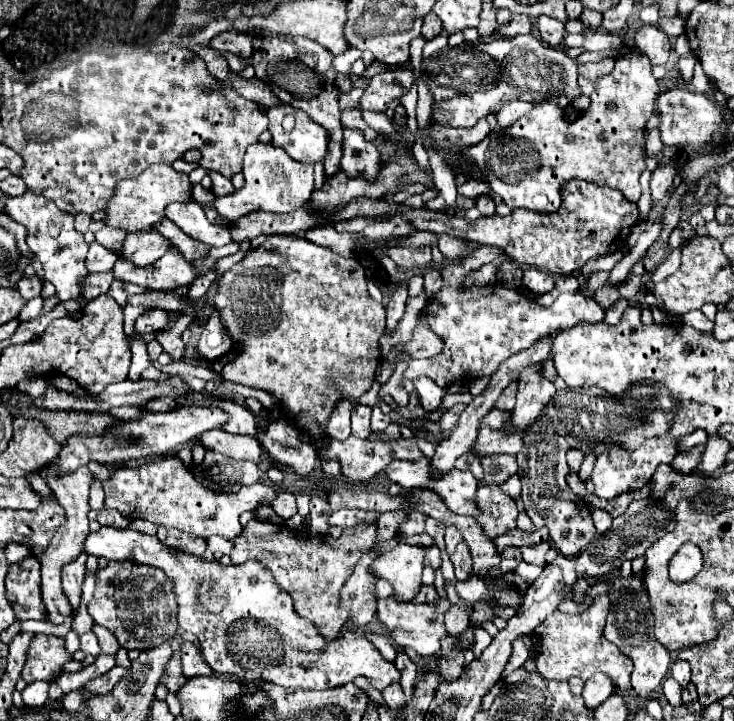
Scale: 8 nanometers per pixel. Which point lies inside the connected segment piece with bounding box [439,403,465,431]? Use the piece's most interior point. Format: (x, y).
(449, 419)

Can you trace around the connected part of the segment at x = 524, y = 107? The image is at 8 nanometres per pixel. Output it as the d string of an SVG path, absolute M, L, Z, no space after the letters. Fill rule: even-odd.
M509 101L505 103L499 111L497 111L497 125L499 127L509 127L511 123L515 123L515 119L523 117L527 111L531 111L531 103L527 101Z

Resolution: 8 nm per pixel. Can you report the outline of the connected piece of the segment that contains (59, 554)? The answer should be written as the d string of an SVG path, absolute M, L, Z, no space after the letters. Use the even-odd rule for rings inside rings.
M41 467L43 473L39 473L45 483L51 487L51 491L55 493L55 497L59 499L59 505L65 509L67 521L63 527L59 527L53 535L53 539L49 541L47 551L41 555L41 599L43 605L47 607L47 623L63 623L63 619L67 619L71 615L71 605L67 603L67 597L63 595L61 589L61 571L67 563L75 561L81 553L83 553L83 541L89 535L89 485L93 481L93 475L87 467L79 467L73 473L63 473L63 475L55 475L55 477L47 477L47 467Z

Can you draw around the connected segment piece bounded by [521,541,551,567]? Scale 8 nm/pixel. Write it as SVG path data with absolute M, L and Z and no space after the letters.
M545 541L545 543L539 543L539 545L533 545L533 547L525 547L525 549L521 549L523 551L523 559L527 561L527 563L533 563L533 565L541 565L541 567L545 567L547 563L545 563L545 553L549 551L549 543Z

